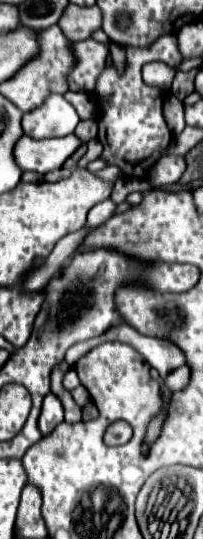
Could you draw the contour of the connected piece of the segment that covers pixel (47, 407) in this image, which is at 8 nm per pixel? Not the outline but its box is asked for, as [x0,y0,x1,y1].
[38,395,64,435]

